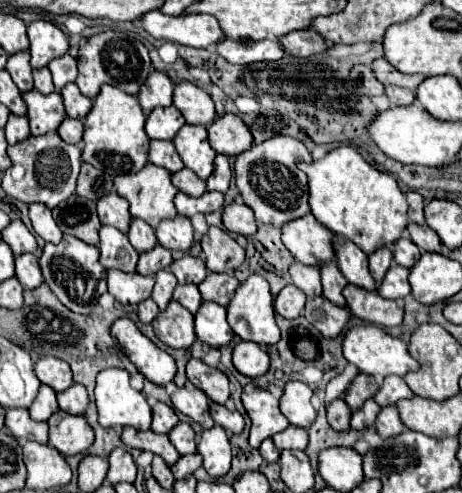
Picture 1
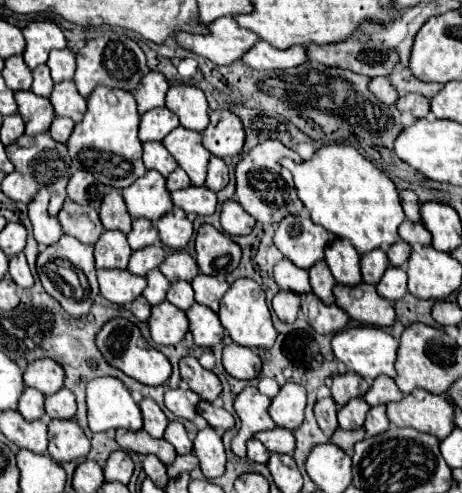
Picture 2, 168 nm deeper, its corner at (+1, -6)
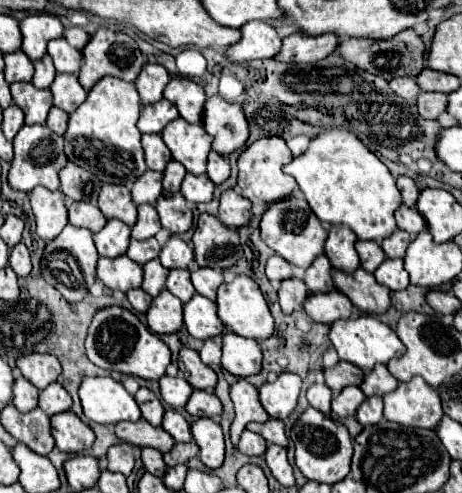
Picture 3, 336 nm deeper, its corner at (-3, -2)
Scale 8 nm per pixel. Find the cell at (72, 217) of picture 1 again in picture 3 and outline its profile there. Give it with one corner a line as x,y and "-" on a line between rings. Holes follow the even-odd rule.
74,201
70,205
68,221
74,227
86,227
92,233
98,233
106,225
106,217
102,215
102,211
96,205
84,203
84,201

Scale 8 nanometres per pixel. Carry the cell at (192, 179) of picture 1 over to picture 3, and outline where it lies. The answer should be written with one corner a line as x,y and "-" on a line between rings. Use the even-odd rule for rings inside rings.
170,161
166,171
164,171
164,191
168,193
176,193
180,191
180,185
182,185
182,179
186,175
186,167
182,163
176,163
176,161

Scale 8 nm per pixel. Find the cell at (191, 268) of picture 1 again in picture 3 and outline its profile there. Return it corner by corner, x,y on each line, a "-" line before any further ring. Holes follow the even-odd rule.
172,235
160,253
160,261
166,269
188,269
194,261
194,251
180,237

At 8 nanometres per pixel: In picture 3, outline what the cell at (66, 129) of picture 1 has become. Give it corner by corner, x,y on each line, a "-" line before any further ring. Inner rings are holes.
52,109
50,111
50,115
48,115
48,123
46,123
54,133
58,133
58,135
62,135
64,131
66,131
66,127
68,127
68,113
64,113
64,111
60,111
60,109

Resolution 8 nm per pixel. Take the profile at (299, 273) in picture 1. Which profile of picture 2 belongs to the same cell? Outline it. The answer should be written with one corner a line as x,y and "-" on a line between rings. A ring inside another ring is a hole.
282,259
274,265
274,281
282,291
294,291
294,293
310,293
308,283
308,271
298,269
294,263
288,263
288,259

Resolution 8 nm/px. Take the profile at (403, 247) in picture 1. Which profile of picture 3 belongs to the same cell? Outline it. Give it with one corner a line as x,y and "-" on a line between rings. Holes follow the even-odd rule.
396,231
388,239
382,241
382,249
384,249
386,257
404,257
410,241
412,241
412,237
406,231

